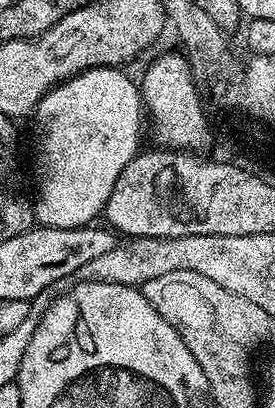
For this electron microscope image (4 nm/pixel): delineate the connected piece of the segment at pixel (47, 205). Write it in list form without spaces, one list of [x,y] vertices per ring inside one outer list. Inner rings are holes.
[[[100,67],[98,69],[87,69],[84,73],[78,73],[76,77],[71,77],[67,81],[60,81],[54,89],[48,91],[38,105],[35,107],[33,120],[39,124],[39,150],[35,153],[35,173],[39,176],[39,198],[34,198],[35,220],[40,226],[48,225],[49,227],[61,227],[62,229],[72,229],[82,225],[92,224],[95,217],[104,212],[107,207],[107,200],[125,167],[134,159],[135,154],[140,152],[139,132],[143,129],[145,122],[145,110],[143,107],[143,98],[141,89],[138,84],[135,85],[129,78],[123,74],[124,70],[119,67]]]

